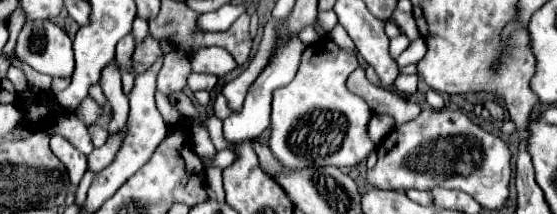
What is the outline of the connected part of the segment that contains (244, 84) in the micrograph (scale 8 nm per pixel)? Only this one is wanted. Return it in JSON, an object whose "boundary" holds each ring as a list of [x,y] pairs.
{"boundary":[[[269,19],[269,23],[265,25],[265,33],[263,33],[263,39],[259,43],[259,51],[257,55],[253,57],[253,61],[249,63],[249,67],[233,81],[229,81],[225,87],[223,87],[223,95],[227,97],[227,103],[231,109],[239,111],[241,105],[243,105],[243,99],[245,99],[245,93],[247,93],[247,87],[251,85],[251,81],[255,81],[255,77],[263,71],[263,67],[267,65],[269,57],[271,57],[271,51],[273,51],[273,43],[275,43],[275,21]]]}

